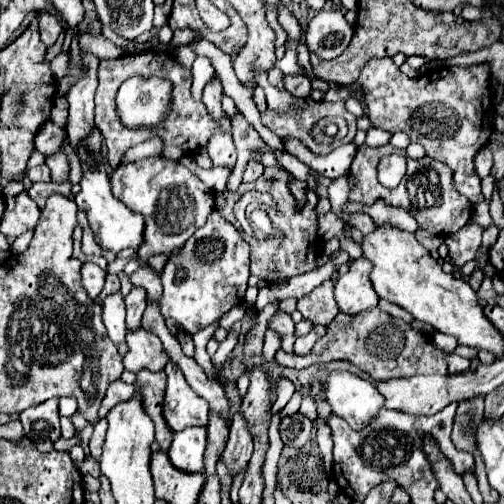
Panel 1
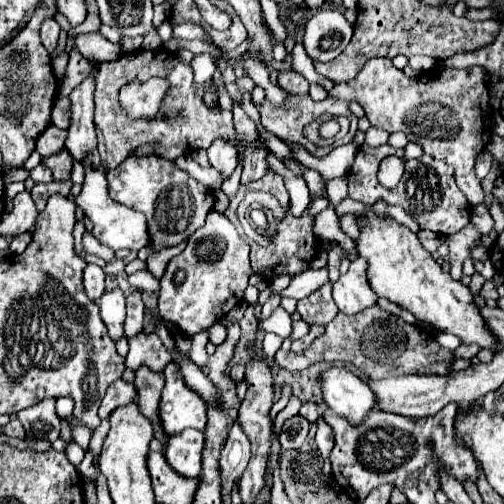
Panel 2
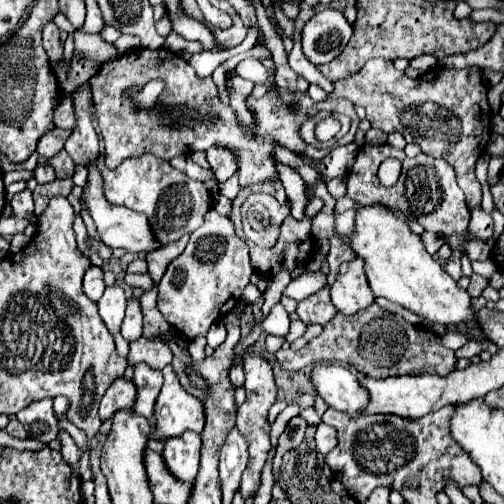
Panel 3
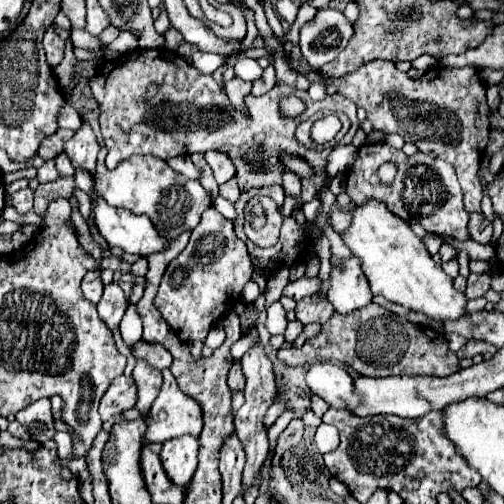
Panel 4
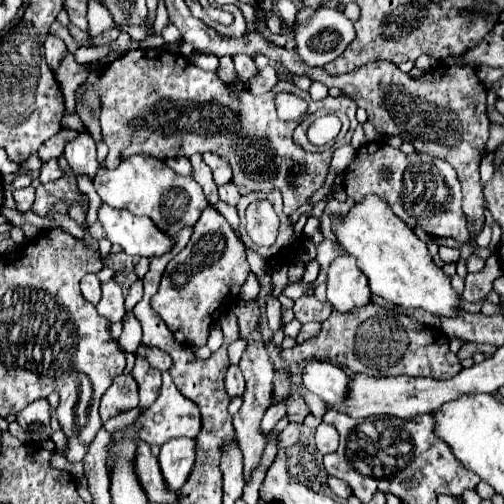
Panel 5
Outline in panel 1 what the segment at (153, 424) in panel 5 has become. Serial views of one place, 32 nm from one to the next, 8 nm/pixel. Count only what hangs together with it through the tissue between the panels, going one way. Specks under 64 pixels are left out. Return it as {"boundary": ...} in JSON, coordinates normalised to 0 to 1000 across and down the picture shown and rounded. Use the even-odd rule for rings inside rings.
{"boundary":[[[333,718],[325,734],[333,742],[325,794],[325,829],[333,845],[345,857],[357,857],[373,845],[409,845],[417,821],[413,798],[377,770],[361,734],[345,718]]]}

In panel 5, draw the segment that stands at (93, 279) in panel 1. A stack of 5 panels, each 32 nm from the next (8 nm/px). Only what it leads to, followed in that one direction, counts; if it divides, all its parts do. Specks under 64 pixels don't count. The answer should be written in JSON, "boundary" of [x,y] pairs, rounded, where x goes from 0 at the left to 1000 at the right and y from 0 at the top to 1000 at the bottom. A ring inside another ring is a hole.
{"boundary":[[[171,544],[159,560],[159,575],[163,575],[163,587],[183,599],[183,603],[194,603],[198,587],[202,587],[202,571],[198,571],[198,556],[190,544]]]}

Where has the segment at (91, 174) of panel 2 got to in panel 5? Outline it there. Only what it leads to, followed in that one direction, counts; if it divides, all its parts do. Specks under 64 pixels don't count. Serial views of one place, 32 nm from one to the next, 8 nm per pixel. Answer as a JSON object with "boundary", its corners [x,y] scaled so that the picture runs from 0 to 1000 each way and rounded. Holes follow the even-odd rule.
{"boundary":[[[198,405],[194,440],[202,444],[218,484],[234,484],[250,504],[298,512],[329,504],[341,492],[341,472],[317,460],[290,429],[266,429],[254,417]]]}

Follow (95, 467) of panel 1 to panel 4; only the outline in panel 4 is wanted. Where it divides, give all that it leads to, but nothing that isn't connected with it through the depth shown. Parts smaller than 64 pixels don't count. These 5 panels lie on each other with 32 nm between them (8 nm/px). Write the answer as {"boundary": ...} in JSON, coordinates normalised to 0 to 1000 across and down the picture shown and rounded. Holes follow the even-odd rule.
{"boundary":[[[169,905],[147,913],[131,913],[119,909],[119,921],[141,933],[147,944],[157,944],[159,954],[179,954],[179,938],[173,929]]]}

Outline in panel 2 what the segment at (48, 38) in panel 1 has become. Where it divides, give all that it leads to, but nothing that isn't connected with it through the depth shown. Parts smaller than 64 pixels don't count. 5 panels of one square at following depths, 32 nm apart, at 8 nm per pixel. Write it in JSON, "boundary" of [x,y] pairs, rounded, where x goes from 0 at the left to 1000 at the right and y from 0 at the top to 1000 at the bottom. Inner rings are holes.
{"boundary":[[[95,36],[87,40],[83,56],[79,56],[79,71],[83,71],[83,87],[91,91],[95,103],[103,103],[111,95],[111,83],[115,83],[115,67],[119,67],[119,52],[107,36]]]}

